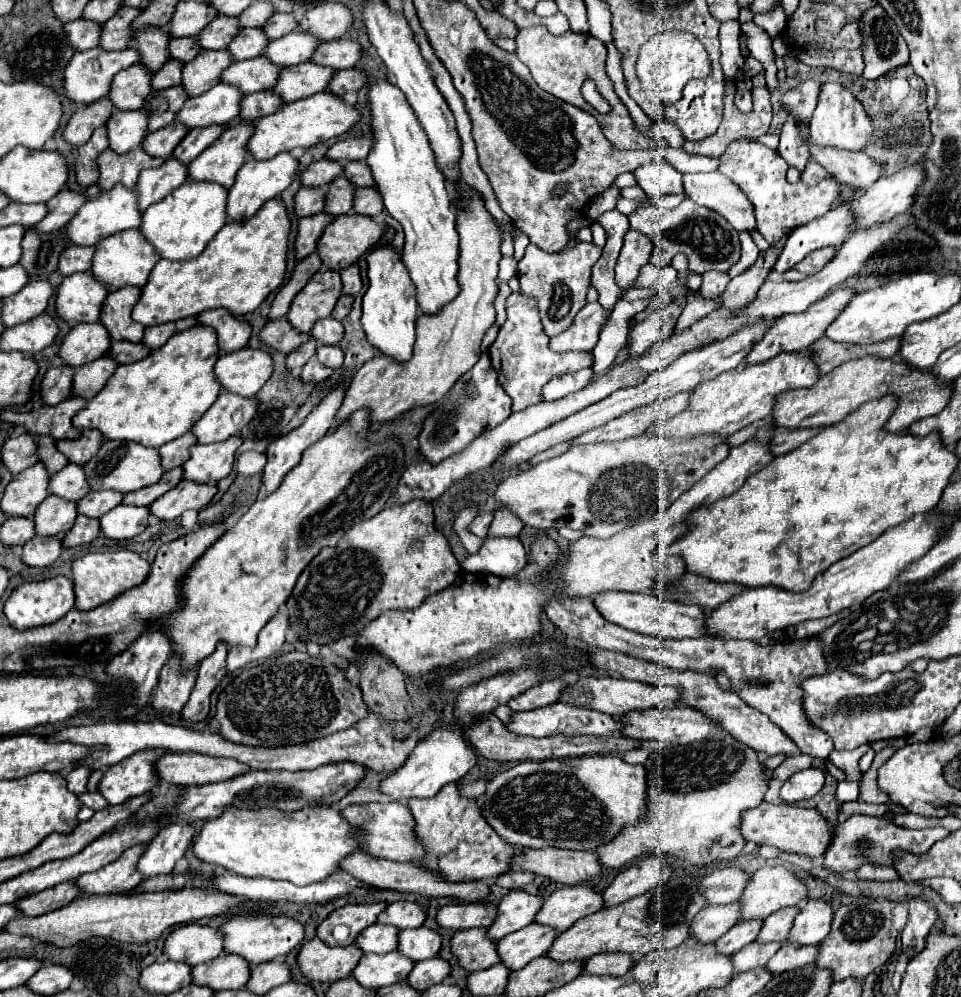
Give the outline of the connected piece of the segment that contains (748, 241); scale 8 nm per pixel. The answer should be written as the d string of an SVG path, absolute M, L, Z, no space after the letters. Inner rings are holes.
M739 233L739 235L741 235L741 257L728 271L730 278L734 278L746 269L749 269L749 267L757 261L757 257L759 257L759 249L757 249L757 245L753 243L751 235L749 235L749 233Z

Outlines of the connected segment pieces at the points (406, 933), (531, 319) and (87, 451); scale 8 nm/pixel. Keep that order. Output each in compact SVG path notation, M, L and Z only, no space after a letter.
M427 927L401 929L397 941L399 941L397 951L401 951L411 961L431 959L437 955L437 951L441 947L441 937Z
M511 293L507 299L507 321L499 329L497 341L489 349L491 363L495 371L499 373L499 383L501 387L509 393L513 399L513 413L527 409L529 405L543 403L543 387L561 375L567 373L577 373L579 369L589 367L589 355L587 353L555 353L549 347L549 337L543 331L541 317L537 303L523 295L523 293Z
M81 433L77 441L57 441L57 451L61 451L69 463L83 465L89 461L93 453L97 453L101 445L101 435L99 433Z

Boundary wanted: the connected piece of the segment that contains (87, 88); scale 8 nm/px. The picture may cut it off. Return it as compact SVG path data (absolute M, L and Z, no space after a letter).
M93 47L93 49L87 49L87 51L75 53L71 57L71 61L67 63L65 71L63 71L65 95L67 95L69 101L79 103L79 105L81 103L83 105L95 103L95 101L107 97L113 75L127 69L127 67L131 67L131 65L135 65L135 63L139 63L139 53L133 47L127 47L123 51L105 51L101 47Z

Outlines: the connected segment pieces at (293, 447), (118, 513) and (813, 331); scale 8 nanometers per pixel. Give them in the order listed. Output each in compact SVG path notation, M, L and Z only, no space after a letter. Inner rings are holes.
M339 381L339 383L325 395L325 399L307 415L307 419L303 421L301 427L289 431L287 435L277 437L277 439L267 447L267 465L265 465L265 469L263 469L263 487L265 487L267 493L275 491L275 489L279 487L279 483L283 481L283 477L301 461L301 453L303 453L307 447L311 447L317 439L321 439L321 437L329 431L329 427L335 423L335 415L337 415L337 409L341 407L341 403L343 403L343 397L345 397L345 385Z
M117 505L115 509L107 511L99 519L99 523L101 523L101 533L107 539L131 539L147 527L147 519L149 519L147 507Z
M835 289L829 295L825 295L821 301L813 303L809 309L805 309L801 313L789 313L785 317L779 317L775 321L775 325L769 329L769 333L765 333L765 337L751 349L751 353L747 355L747 363L763 363L763 361L779 355L781 351L797 351L797 349L803 351L803 349L807 349L813 341L817 341L825 335L831 321L837 319L837 315L845 309L845 305L849 305L853 295L855 295L853 289Z

